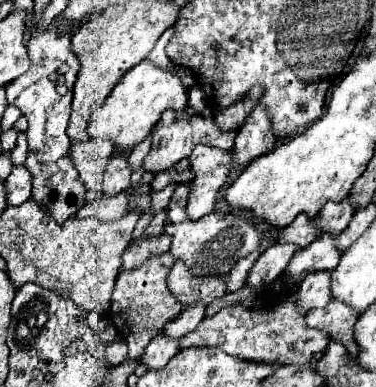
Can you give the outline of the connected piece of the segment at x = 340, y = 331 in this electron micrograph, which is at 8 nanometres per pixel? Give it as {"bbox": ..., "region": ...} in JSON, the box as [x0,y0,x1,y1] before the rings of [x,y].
{"bbox":[307,300,359,358],"region":[[[331,300],[325,308],[315,308],[307,314],[309,326],[321,328],[321,330],[329,332],[329,336],[333,340],[343,342],[349,348],[353,358],[359,352],[359,346],[357,346],[355,336],[353,336],[355,322],[357,322],[357,312],[349,304],[339,302],[339,300]]]}

